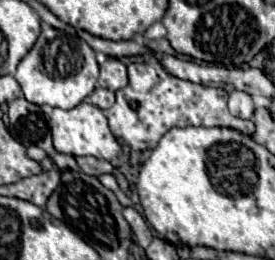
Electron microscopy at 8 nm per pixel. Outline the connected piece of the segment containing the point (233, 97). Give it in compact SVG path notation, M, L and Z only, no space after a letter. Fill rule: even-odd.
M231 92L229 94L229 112L237 118L251 118L253 116L253 100L245 92Z

